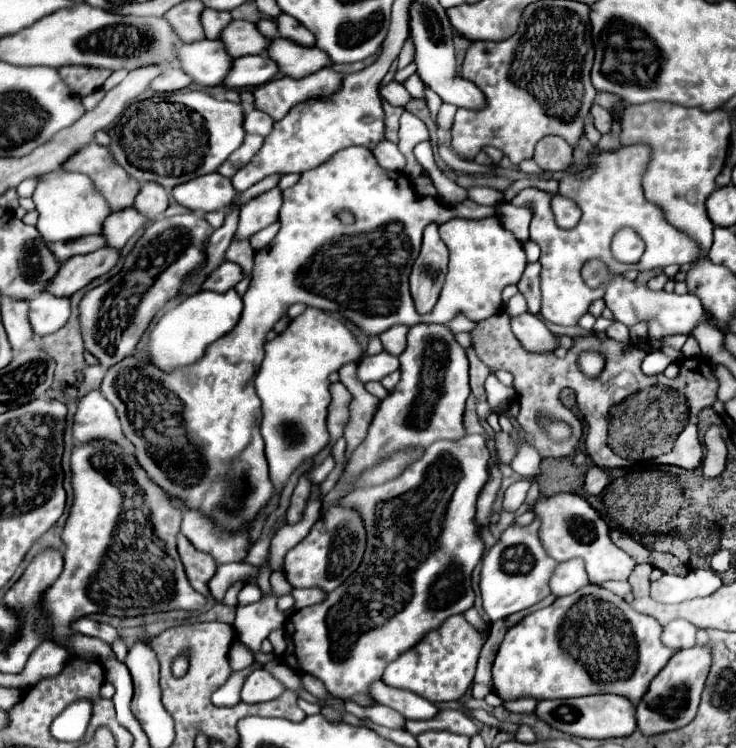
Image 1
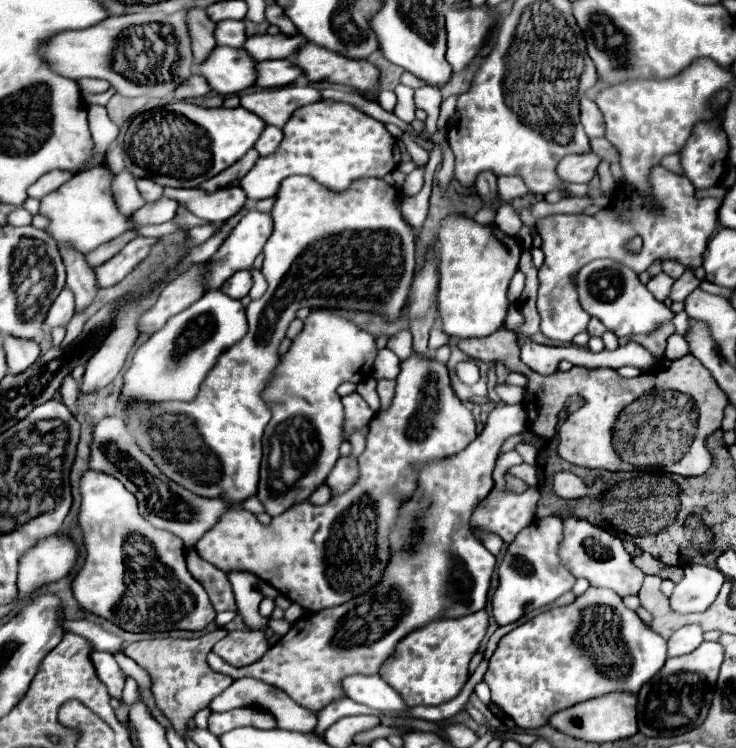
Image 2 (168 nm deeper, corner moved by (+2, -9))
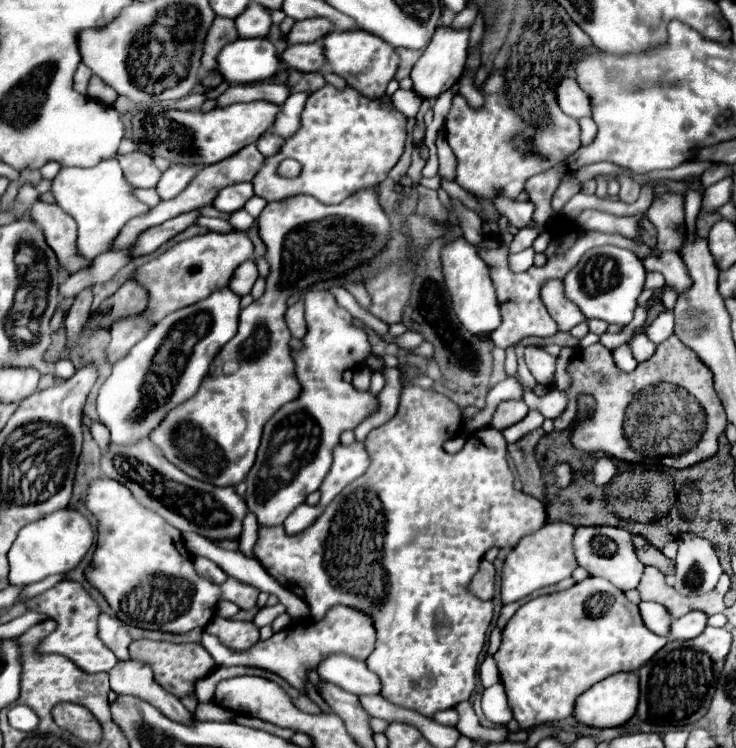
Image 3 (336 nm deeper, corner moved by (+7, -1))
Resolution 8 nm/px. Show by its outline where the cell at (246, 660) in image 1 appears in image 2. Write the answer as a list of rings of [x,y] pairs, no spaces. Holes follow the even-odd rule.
[[[239,678],[231,686],[233,700],[213,700],[213,712],[225,712],[239,706],[257,706],[267,710],[275,716],[281,730],[295,730],[295,732],[311,732],[317,726],[317,716],[297,702],[293,702],[285,692],[279,688],[267,686],[253,678]]]

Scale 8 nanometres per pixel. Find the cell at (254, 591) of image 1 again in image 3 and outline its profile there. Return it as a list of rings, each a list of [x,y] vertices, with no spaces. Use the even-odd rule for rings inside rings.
[[[94,480],[88,486],[86,508],[98,518],[98,546],[92,564],[86,570],[86,578],[106,596],[108,604],[116,610],[122,622],[148,630],[186,634],[194,628],[206,626],[212,620],[214,608],[222,598],[238,604],[244,610],[252,610],[256,606],[258,590],[254,586],[238,582],[230,576],[224,584],[218,586],[198,576],[192,556],[184,548],[180,532],[166,520],[162,520],[162,516],[158,516],[156,512],[148,512],[148,508],[138,504],[128,488],[124,488],[116,480]],[[152,576],[156,576],[152,584],[142,584]],[[166,576],[172,580],[168,580]],[[126,596],[128,600],[124,600]],[[122,600],[124,612],[120,612]]]

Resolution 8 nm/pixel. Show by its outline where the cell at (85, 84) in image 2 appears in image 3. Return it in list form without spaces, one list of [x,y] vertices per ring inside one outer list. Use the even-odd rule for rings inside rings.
[[[92,76],[90,84],[88,84],[88,98],[100,102],[100,104],[106,104],[106,106],[112,106],[114,100],[116,100],[116,92],[112,88],[108,88],[108,84],[104,84],[98,76]]]

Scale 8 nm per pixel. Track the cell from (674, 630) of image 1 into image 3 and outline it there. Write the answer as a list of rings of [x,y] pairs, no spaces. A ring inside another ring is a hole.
[[[698,610],[688,612],[686,616],[676,618],[672,622],[670,638],[672,640],[688,640],[688,638],[694,638],[694,636],[698,636],[706,628],[706,620],[708,620],[708,616],[704,612],[698,612]]]

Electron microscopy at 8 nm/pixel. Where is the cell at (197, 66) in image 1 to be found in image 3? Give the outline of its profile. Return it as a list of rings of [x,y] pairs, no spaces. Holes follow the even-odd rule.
[[[238,38],[218,56],[218,72],[226,82],[260,82],[278,70],[280,56],[268,38]]]

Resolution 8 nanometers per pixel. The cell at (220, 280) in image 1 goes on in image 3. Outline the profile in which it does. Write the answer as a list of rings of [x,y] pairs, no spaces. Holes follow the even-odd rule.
[[[248,260],[248,262],[244,262],[240,268],[236,268],[236,272],[234,272],[228,288],[230,288],[232,292],[236,292],[238,296],[250,294],[256,278],[258,278],[258,268],[256,268],[256,264],[254,264],[252,260]]]

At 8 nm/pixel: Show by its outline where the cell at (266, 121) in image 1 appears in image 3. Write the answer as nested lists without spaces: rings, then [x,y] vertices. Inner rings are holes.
[[[266,132],[260,140],[258,140],[258,150],[266,156],[266,158],[270,158],[270,156],[274,156],[282,146],[284,146],[284,140],[280,138],[280,136],[274,136],[274,134],[270,134],[270,132]]]

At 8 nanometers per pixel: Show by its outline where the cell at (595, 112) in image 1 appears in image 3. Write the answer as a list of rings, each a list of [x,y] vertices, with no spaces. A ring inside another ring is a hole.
[[[564,76],[558,86],[556,86],[556,102],[560,106],[560,110],[572,118],[584,118],[592,114],[590,108],[590,100],[588,96],[580,90],[580,86],[576,84],[574,78]]]

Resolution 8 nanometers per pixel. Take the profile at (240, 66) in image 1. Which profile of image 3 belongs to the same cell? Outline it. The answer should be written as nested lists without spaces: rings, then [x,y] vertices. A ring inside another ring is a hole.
[[[320,42],[312,44],[294,44],[282,56],[282,62],[300,70],[300,72],[322,72],[326,70],[324,46]]]

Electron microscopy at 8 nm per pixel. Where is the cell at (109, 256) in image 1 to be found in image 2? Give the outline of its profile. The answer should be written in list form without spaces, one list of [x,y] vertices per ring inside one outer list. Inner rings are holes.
[[[137,236],[119,254],[115,254],[111,260],[107,260],[107,264],[97,266],[95,268],[97,288],[109,288],[109,286],[115,286],[117,282],[121,282],[149,254],[149,250],[155,242],[157,242],[155,238]]]

